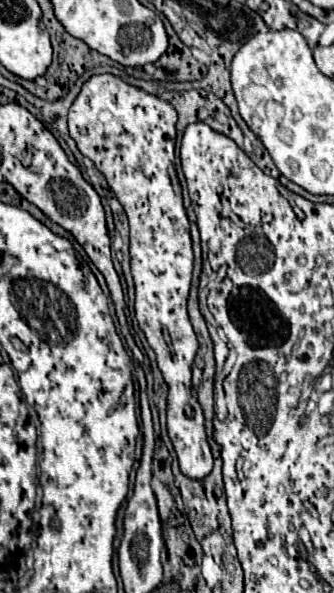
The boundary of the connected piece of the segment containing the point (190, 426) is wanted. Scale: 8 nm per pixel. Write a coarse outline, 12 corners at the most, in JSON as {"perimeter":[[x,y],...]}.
{"perimeter":[[91,76],[71,138],[129,218],[135,316],[181,472],[213,456],[191,380],[177,112]]}

